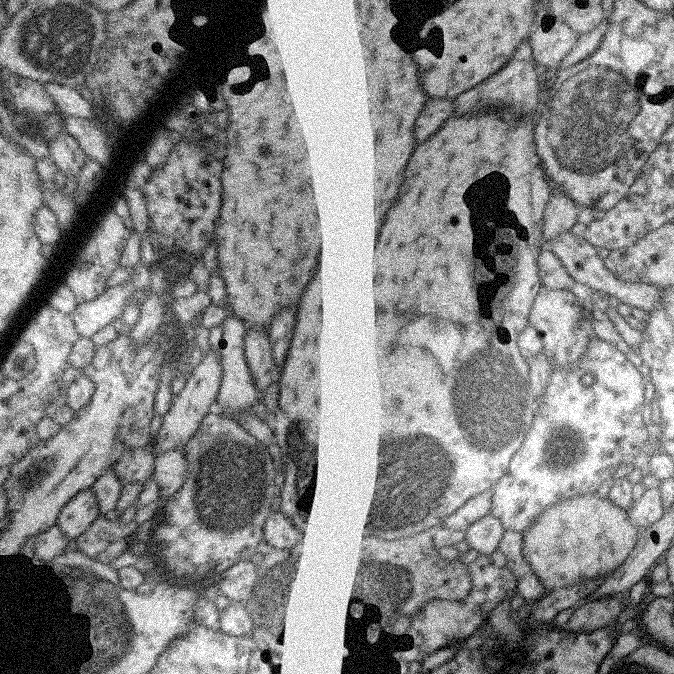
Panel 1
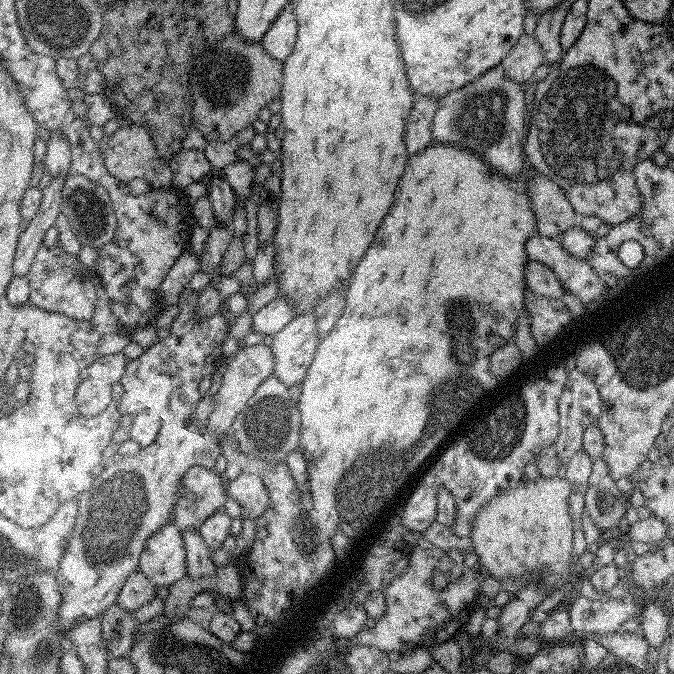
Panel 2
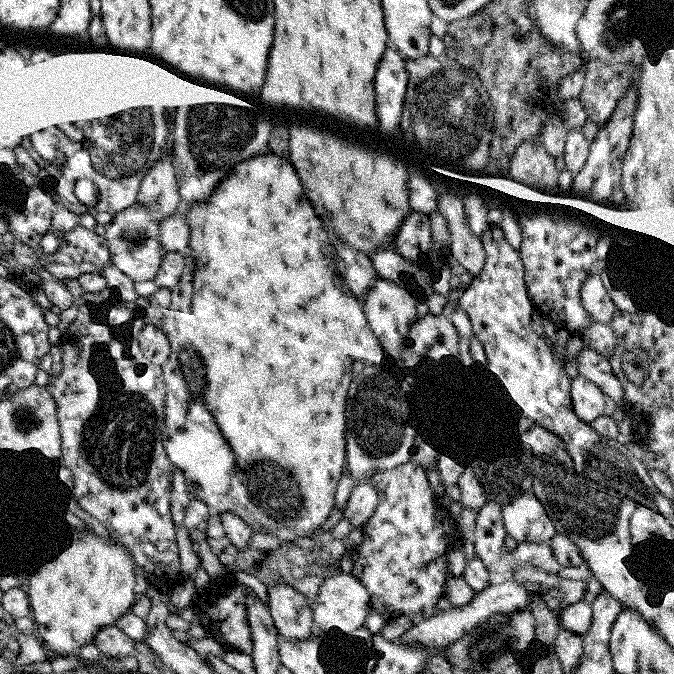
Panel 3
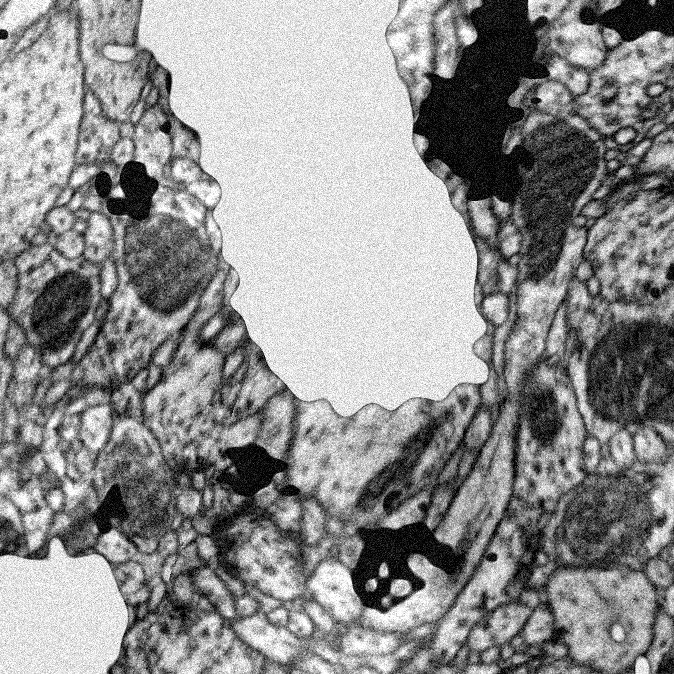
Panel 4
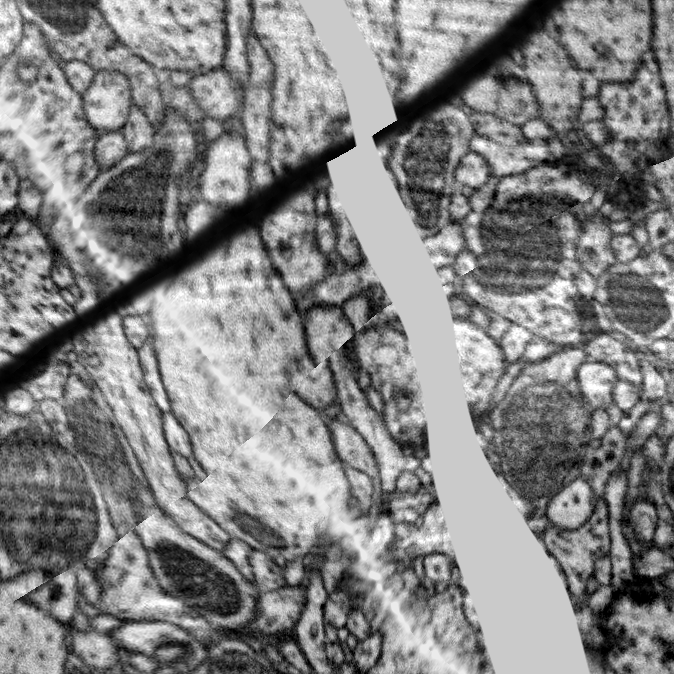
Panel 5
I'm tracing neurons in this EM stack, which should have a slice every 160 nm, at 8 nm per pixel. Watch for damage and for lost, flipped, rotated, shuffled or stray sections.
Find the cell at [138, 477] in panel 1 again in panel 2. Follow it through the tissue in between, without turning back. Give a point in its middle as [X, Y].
[203, 493]

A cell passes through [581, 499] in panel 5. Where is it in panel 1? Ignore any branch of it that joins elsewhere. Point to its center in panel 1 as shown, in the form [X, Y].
[80, 514]

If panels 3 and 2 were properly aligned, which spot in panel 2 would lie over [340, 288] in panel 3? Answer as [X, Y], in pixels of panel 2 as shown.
[356, 293]

